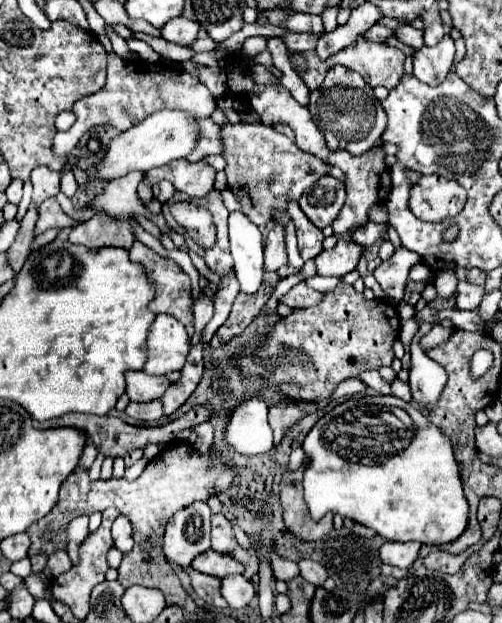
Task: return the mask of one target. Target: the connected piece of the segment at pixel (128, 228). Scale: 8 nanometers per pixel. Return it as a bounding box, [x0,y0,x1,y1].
[69,213,135,251]

